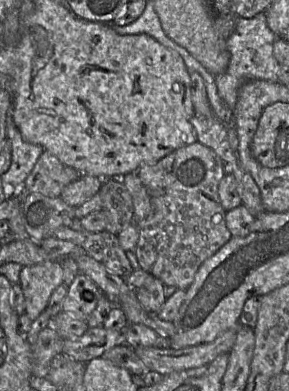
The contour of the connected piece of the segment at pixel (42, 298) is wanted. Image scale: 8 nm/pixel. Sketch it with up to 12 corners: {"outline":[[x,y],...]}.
{"outline":[[60,261],[23,267],[25,315],[33,322],[63,284]]}

